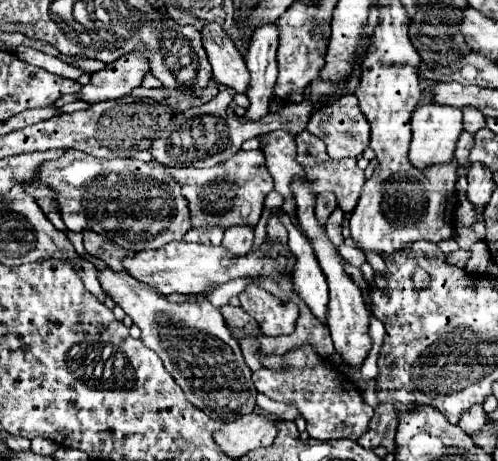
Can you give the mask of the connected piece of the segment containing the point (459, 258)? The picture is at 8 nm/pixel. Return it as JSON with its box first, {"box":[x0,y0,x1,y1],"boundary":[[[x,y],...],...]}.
{"box":[447,248,470,269],"boundary":[[[460,248],[459,250],[447,256],[447,264],[451,264],[451,266],[456,266],[458,268],[464,269],[470,256],[470,250],[463,250]]]}

